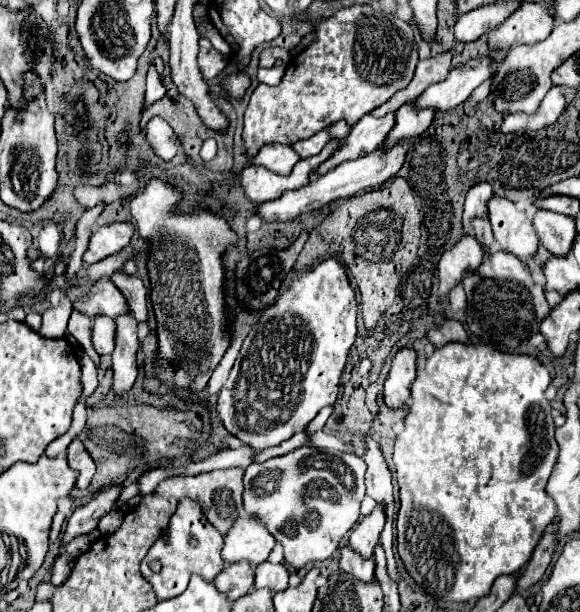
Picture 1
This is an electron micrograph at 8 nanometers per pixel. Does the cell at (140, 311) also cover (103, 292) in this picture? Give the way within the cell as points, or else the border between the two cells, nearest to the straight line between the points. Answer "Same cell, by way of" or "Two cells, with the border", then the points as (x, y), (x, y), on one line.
Two cells, with the border (111, 279), (111, 281), (113, 281), (113, 283), (117, 285), (117, 287), (121, 290), (121, 293), (125, 294), (125, 299), (128, 300), (130, 314)

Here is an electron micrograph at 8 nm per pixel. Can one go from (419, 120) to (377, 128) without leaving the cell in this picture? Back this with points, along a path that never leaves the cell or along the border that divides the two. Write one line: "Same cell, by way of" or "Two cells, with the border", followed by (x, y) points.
Two cells, with the border (382, 146), (384, 140), (386, 139), (386, 136), (389, 134), (389, 131), (391, 131), (391, 129), (395, 126), (395, 113)

